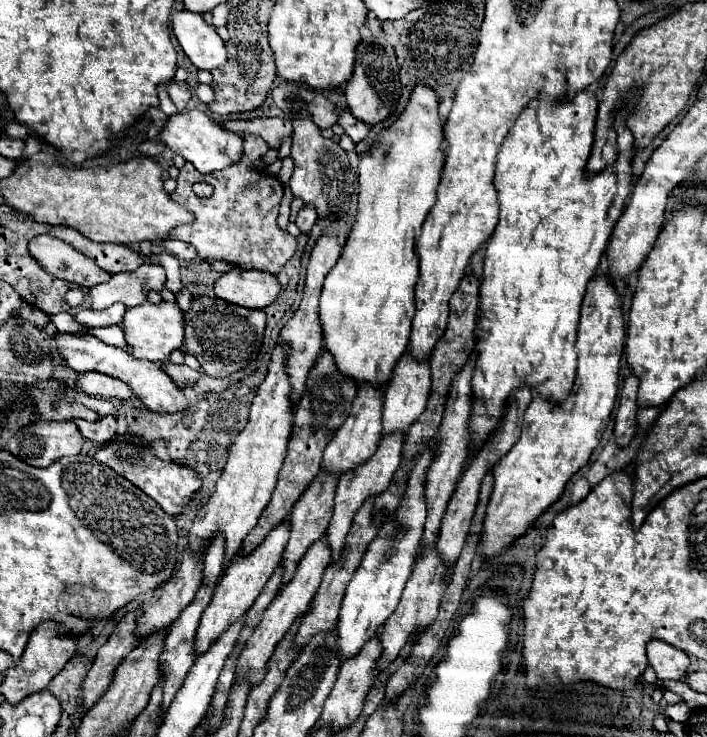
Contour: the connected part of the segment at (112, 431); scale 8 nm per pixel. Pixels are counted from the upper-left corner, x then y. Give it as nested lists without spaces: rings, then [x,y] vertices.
[[[111,414],[99,416],[99,420],[95,420],[95,422],[87,422],[87,420],[81,420],[81,418],[75,418],[73,422],[77,424],[79,432],[97,446],[109,442],[117,434],[117,420]]]

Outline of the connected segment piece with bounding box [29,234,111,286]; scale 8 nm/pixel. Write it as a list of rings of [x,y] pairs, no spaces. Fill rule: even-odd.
[[[41,234],[29,244],[31,256],[53,276],[77,282],[81,286],[95,286],[107,282],[109,272],[101,270],[93,260],[79,254],[69,244],[51,234]]]

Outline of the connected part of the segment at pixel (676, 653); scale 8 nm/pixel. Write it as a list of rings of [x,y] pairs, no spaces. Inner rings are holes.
[[[651,640],[647,644],[647,658],[661,680],[681,680],[689,668],[689,656],[661,640]]]

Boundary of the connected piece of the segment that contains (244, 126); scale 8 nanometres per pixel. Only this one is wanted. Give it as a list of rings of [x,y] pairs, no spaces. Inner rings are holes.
[[[251,118],[251,120],[229,120],[221,122],[225,130],[237,134],[255,134],[261,136],[271,148],[279,148],[285,136],[293,134],[289,118]]]

